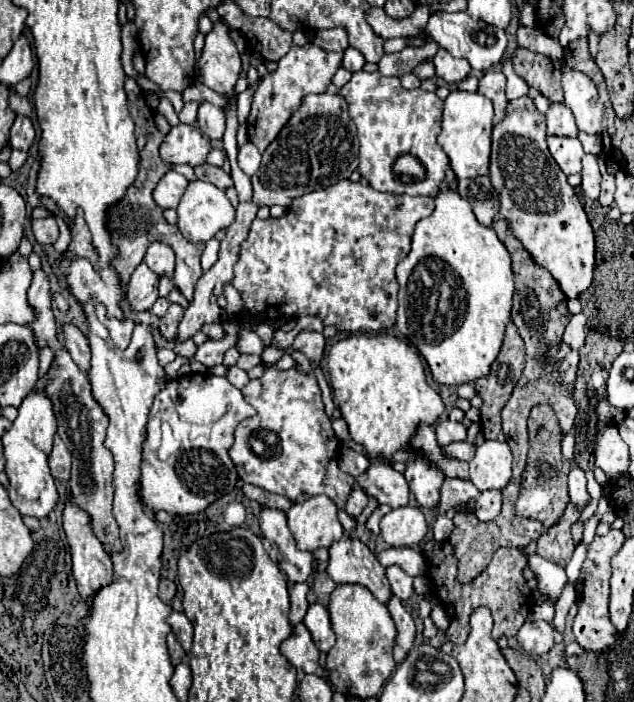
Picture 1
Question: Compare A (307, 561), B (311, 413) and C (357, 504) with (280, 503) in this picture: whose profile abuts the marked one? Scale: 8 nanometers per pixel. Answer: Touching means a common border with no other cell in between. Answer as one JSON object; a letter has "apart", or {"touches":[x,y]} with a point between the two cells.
{"A":{"touches":[275,509]},"B":{"touches":[268,491]},"C":"apart"}

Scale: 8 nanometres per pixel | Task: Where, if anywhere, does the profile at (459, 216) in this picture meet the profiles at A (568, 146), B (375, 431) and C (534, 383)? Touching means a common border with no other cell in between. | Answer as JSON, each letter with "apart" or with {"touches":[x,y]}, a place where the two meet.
{"A":"apart","B":{"touches":[415,349]},"C":{"touches":[511,267]}}

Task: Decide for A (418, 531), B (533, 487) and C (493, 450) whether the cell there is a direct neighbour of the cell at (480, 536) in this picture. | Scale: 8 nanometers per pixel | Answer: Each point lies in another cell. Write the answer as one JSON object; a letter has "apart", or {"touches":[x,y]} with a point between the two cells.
{"A":"apart","B":{"touches":[524,516]},"C":{"touches":[506,484]}}

